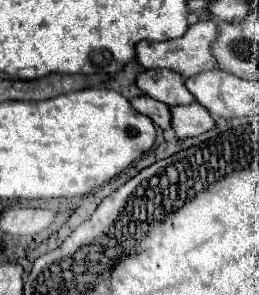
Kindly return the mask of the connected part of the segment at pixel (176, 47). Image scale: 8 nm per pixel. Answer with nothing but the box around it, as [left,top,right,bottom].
[137,21,219,77]

